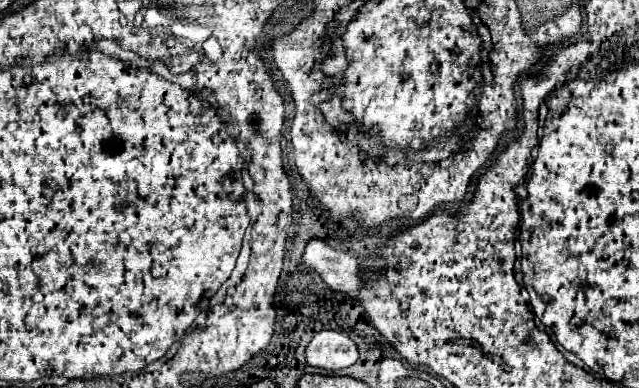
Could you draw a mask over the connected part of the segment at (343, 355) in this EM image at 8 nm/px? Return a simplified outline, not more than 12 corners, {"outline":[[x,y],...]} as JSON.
{"outline":[[336,330],[316,332],[304,354],[330,372],[358,360],[356,344]]}

